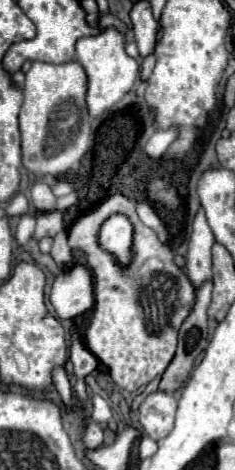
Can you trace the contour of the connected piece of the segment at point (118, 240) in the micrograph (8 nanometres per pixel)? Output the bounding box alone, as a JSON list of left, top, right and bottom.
[99,215,133,265]

